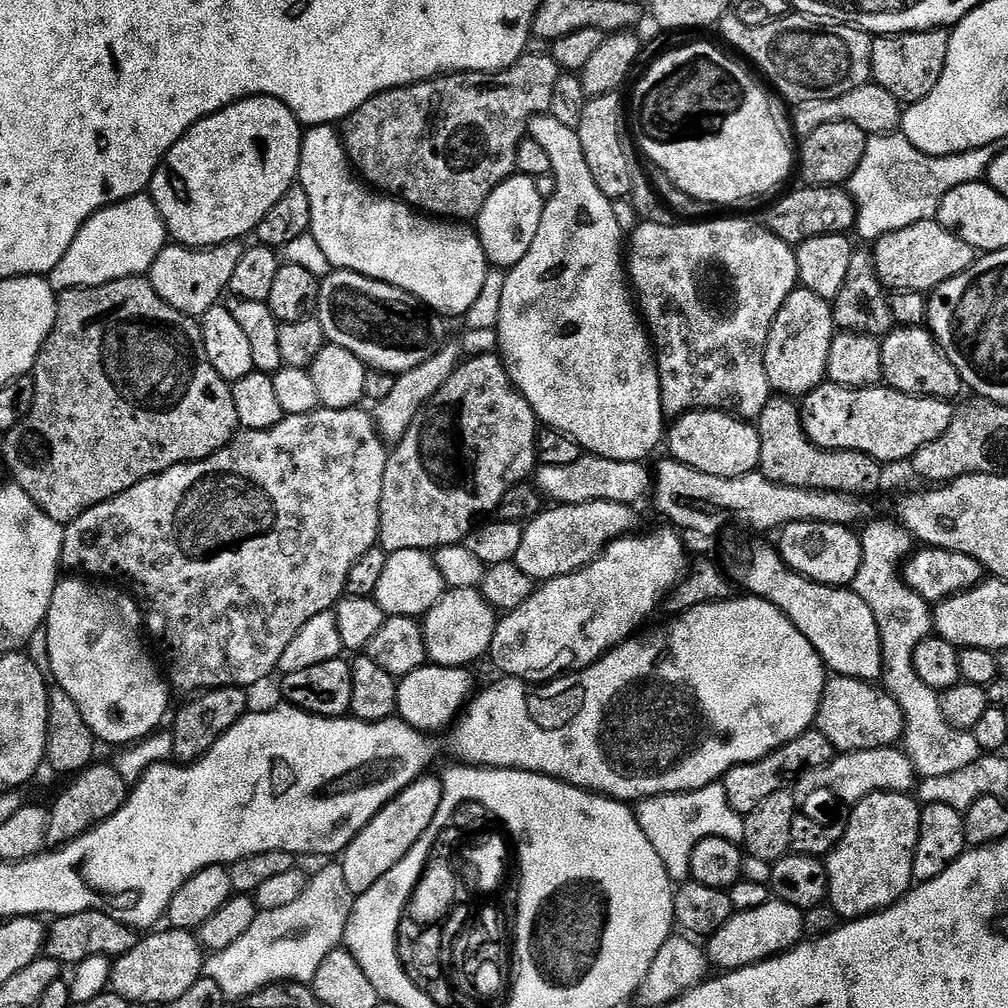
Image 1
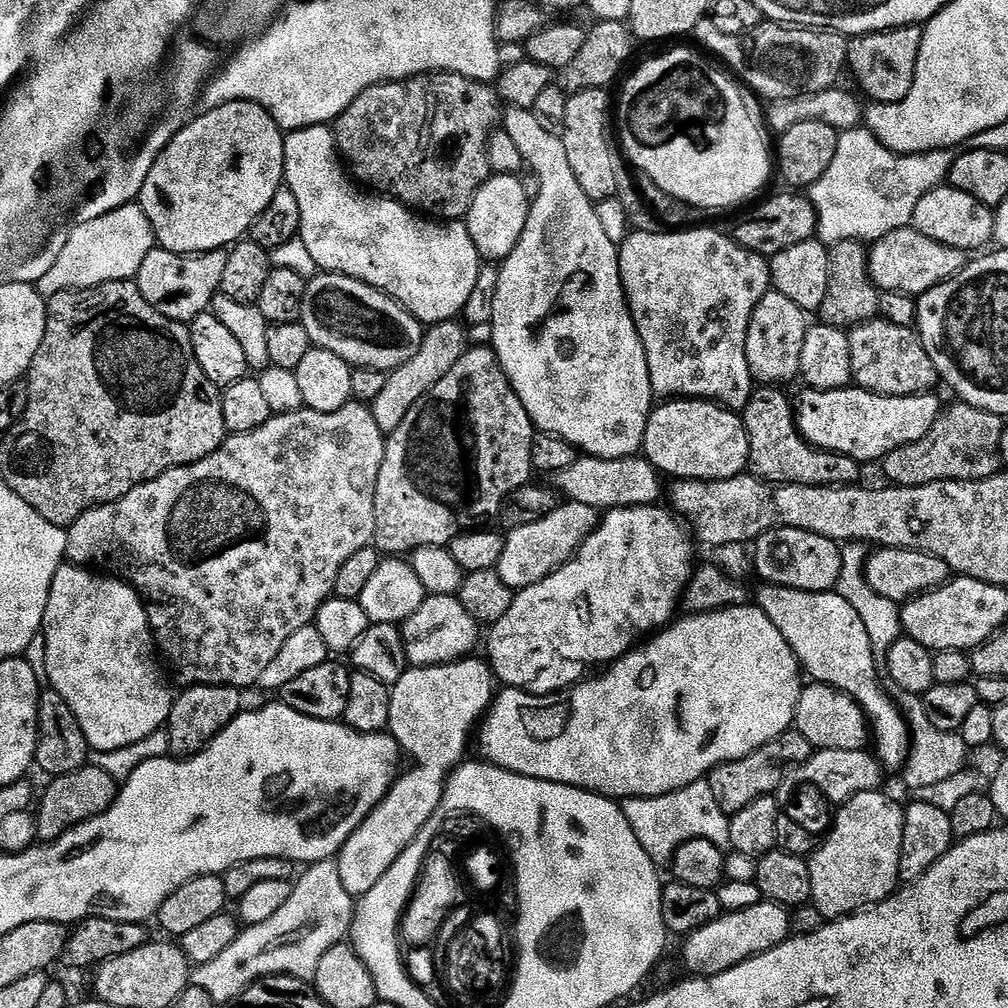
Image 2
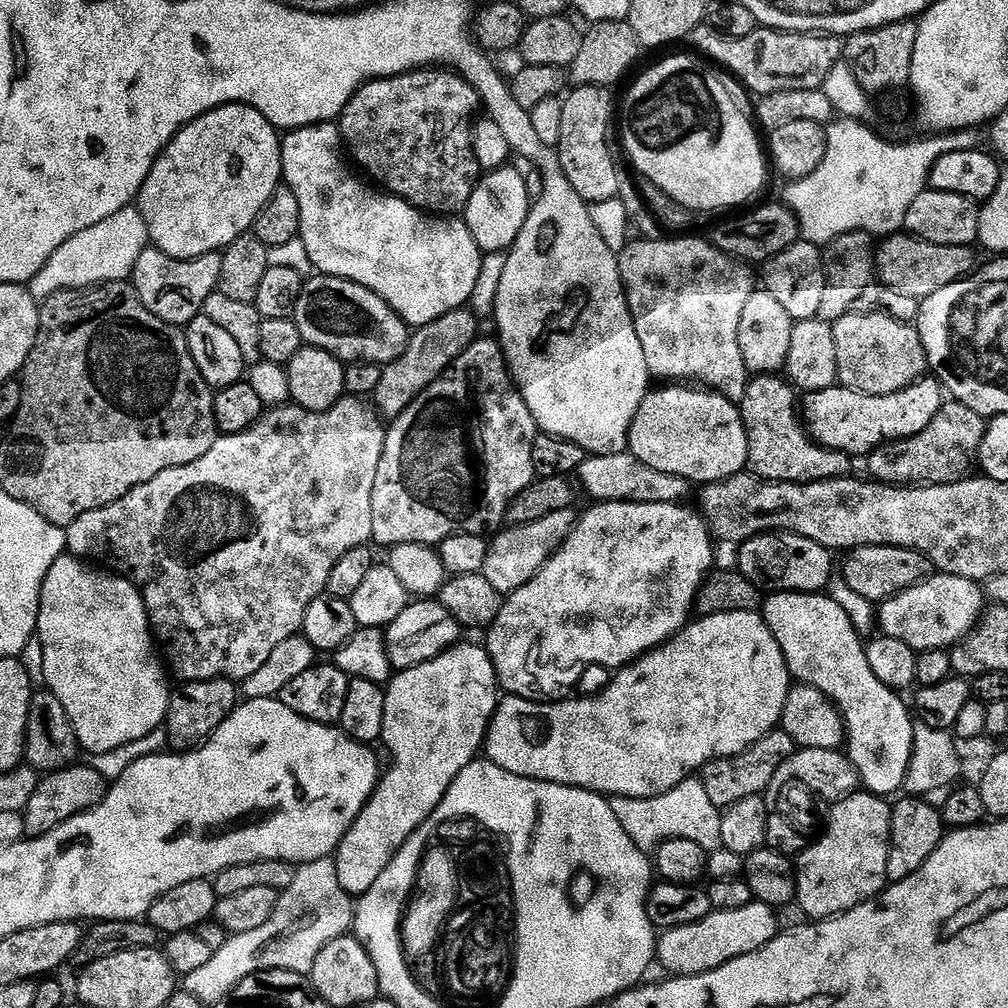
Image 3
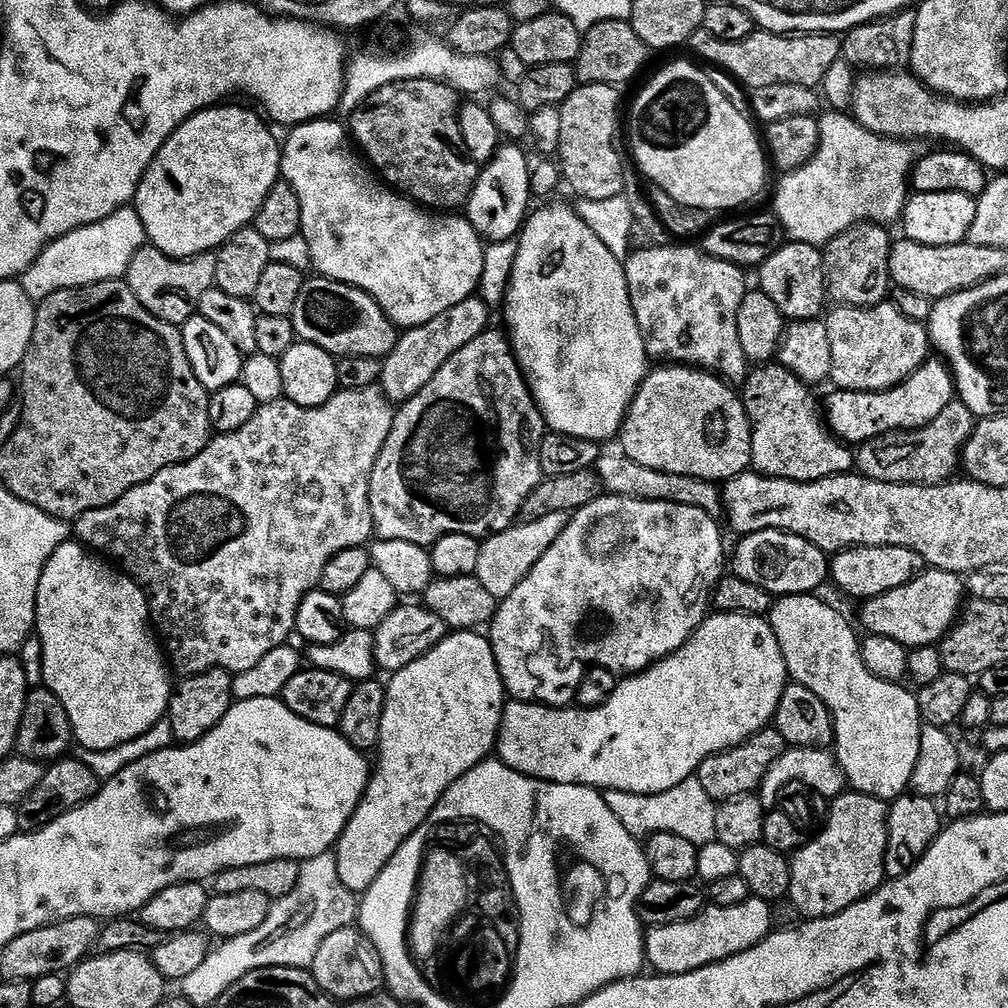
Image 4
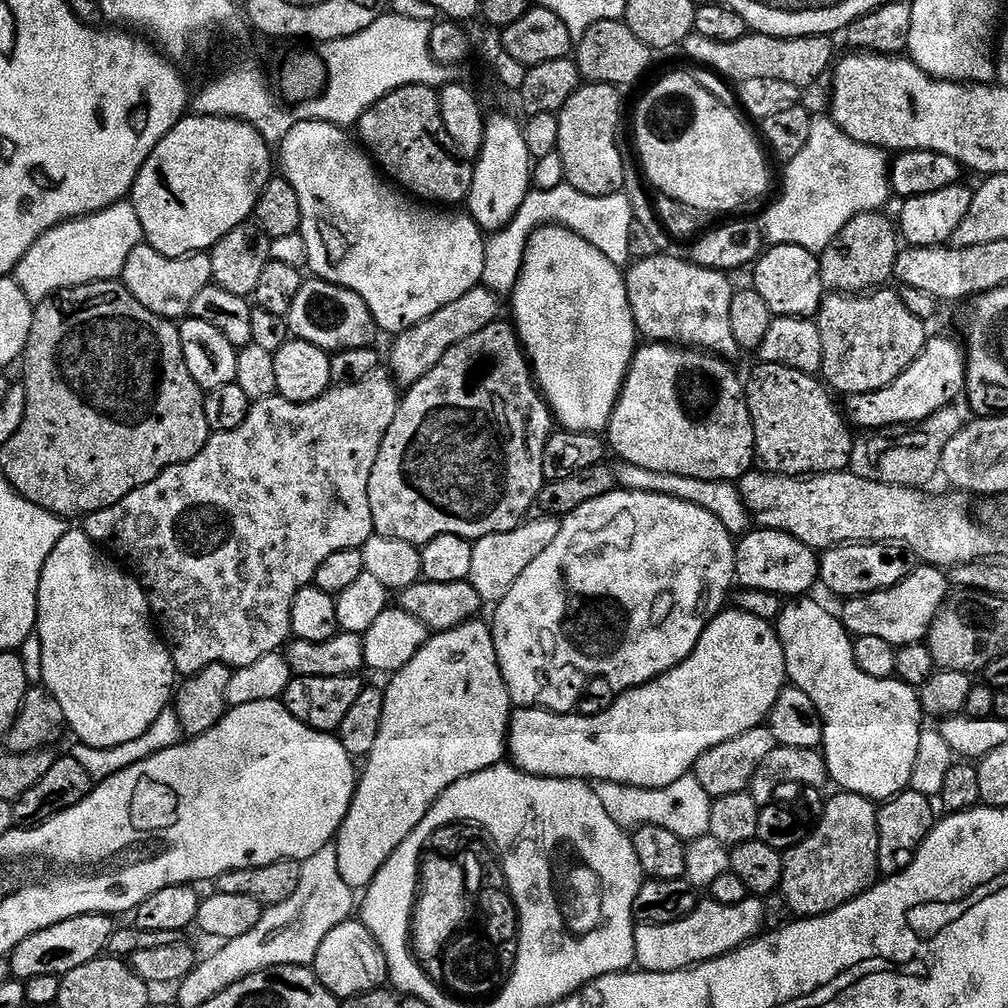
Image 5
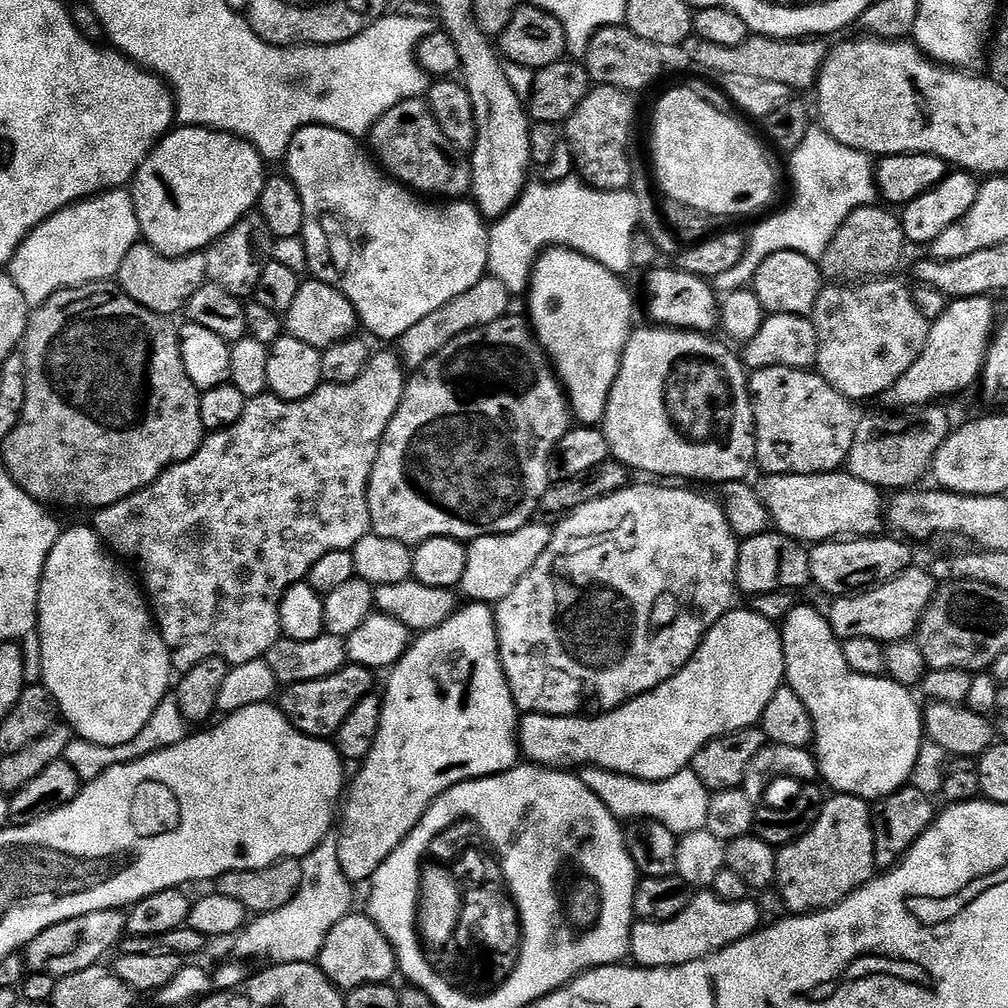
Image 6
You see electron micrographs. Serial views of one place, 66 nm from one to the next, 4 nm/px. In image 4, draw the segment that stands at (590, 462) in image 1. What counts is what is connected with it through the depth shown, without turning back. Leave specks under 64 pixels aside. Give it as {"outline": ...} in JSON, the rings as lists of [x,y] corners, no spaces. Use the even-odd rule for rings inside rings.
{"outline":[[[603,453],[595,467],[603,485],[603,489],[615,496],[628,496],[635,500],[664,501],[671,504],[694,506],[696,509],[706,510],[715,517],[723,515],[723,495],[719,485],[710,480],[690,478],[689,475],[666,474],[664,471],[652,470],[641,466],[623,453]]]}

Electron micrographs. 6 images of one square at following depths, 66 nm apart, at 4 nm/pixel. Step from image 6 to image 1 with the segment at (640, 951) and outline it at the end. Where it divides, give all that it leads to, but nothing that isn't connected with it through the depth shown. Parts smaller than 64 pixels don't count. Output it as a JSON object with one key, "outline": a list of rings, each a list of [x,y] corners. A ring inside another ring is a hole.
{"outline":[[[770,898],[754,910],[736,912],[726,922],[726,926],[722,926],[714,935],[707,937],[706,955],[715,967],[716,964],[720,967],[720,970],[735,970],[748,968],[752,964],[760,964],[764,960],[769,960],[772,955],[768,953],[770,946],[758,946],[758,944],[764,942],[764,944],[778,946],[776,936],[797,936],[800,941],[805,939],[804,916],[805,913],[801,909],[786,903],[784,899]],[[754,936],[756,936],[756,946],[754,946]]]}

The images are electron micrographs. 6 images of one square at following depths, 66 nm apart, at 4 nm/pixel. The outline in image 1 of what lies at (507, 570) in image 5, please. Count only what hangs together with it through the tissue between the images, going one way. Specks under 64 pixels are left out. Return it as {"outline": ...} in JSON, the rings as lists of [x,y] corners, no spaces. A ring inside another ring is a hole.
{"outline":[[[610,501],[584,505],[561,504],[549,507],[523,525],[521,545],[514,561],[534,582],[553,580],[586,567],[614,540],[631,533],[636,524],[636,508]]]}

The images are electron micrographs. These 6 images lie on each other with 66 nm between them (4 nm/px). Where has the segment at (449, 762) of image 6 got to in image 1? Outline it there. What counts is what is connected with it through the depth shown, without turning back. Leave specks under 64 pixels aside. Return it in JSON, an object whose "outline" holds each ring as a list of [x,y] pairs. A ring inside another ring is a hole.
{"outline":[[[425,666],[403,677],[396,690],[396,712],[399,719],[417,732],[425,734],[433,734],[439,728],[447,729],[461,715],[473,695],[470,673],[468,668]],[[425,774],[420,779],[415,780],[405,792],[400,792],[396,795],[353,838],[350,845],[351,851],[360,852],[363,848],[372,848],[372,861],[368,864],[368,873],[361,880],[356,880],[356,872],[350,866],[344,868],[352,893],[359,894],[370,890],[370,886],[374,886],[374,882],[378,882],[378,878],[382,878],[382,874],[386,874],[395,864],[402,862],[402,858],[406,858],[410,846],[414,846],[414,842],[418,842],[418,838],[422,838],[422,833],[425,832],[426,826],[430,826],[430,822],[434,822],[434,814],[438,814],[438,806],[443,797],[443,783],[437,777],[435,780],[432,774]]]}

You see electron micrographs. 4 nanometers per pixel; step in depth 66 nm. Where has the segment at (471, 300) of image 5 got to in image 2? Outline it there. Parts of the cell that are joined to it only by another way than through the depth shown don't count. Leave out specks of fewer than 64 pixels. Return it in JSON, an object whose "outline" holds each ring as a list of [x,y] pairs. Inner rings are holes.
{"outline":[[[448,321],[431,325],[426,331],[422,346],[414,358],[388,374],[384,389],[371,401],[370,407],[379,428],[393,432],[402,424],[414,403],[420,401],[434,385],[454,368],[467,351],[466,334],[459,321]]]}

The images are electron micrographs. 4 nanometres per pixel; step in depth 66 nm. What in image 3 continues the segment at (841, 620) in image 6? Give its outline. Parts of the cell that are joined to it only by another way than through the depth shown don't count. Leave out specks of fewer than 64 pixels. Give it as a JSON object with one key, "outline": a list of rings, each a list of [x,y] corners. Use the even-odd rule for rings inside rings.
{"outline":[[[940,572],[883,601],[879,608],[878,626],[880,622],[879,631],[883,635],[906,642],[906,646],[918,654],[933,649],[948,650],[971,634],[979,624],[986,611],[986,592],[975,580]]]}

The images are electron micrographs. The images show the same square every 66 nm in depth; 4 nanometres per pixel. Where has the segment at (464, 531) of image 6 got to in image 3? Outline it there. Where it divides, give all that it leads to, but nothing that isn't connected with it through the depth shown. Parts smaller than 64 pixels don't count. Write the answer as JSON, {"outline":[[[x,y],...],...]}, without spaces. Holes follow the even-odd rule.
{"outline":[[[466,349],[453,362],[451,368],[446,369],[432,385],[414,398],[402,415],[387,425],[382,462],[378,462],[378,475],[374,477],[374,526],[371,543],[381,544],[384,550],[391,550],[400,543],[439,546],[443,540],[450,538],[455,532],[479,536],[487,533],[488,527],[499,529],[505,523],[507,508],[514,498],[526,491],[537,479],[534,468],[534,446],[537,435],[536,419],[534,414],[530,414],[530,406],[526,406],[522,394],[516,389],[516,381],[512,379],[512,373],[508,370],[508,360],[504,356],[504,351],[500,349],[498,352],[470,352]]]}

